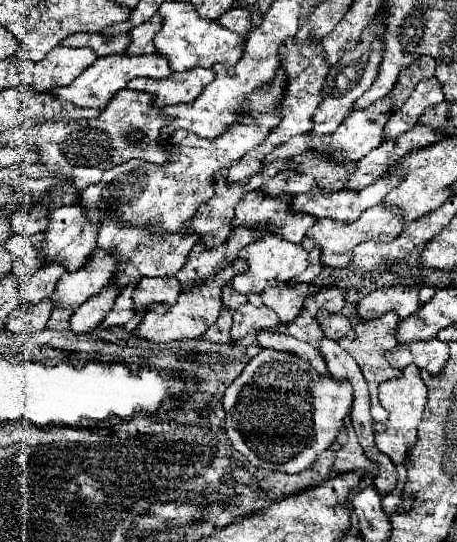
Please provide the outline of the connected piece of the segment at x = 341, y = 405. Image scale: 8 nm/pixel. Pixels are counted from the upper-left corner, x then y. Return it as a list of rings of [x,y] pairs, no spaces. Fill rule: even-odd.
[[[262,349],[226,389],[222,407],[226,413],[224,427],[232,447],[254,467],[300,473],[308,469],[340,433],[344,417],[352,407],[352,385],[332,377],[320,379],[310,365],[300,367],[298,355]],[[276,377],[286,377],[288,381],[276,381]]]

